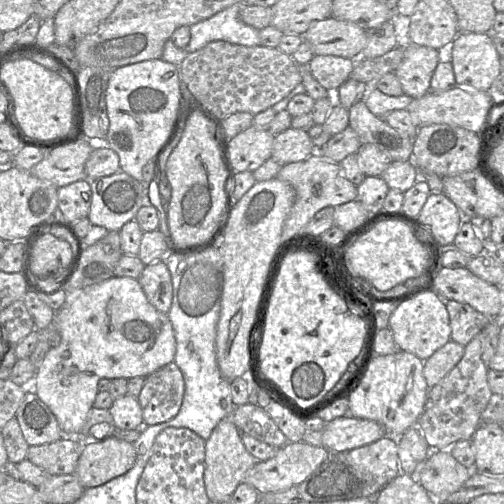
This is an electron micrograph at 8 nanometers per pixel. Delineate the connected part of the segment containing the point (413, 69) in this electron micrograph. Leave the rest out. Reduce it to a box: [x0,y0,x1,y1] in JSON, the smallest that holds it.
[395,41,439,99]

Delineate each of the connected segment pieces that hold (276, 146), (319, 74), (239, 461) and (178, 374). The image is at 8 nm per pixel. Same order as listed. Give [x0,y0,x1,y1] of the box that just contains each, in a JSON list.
[[271,127,315,165],[308,55,355,92],[204,417,256,502],[137,362,184,425]]

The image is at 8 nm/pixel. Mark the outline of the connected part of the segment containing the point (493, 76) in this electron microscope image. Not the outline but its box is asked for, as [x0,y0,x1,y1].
[451,33,503,92]

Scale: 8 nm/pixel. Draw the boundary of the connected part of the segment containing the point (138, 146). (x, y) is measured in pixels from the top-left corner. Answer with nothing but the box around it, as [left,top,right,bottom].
[105,59,184,181]

